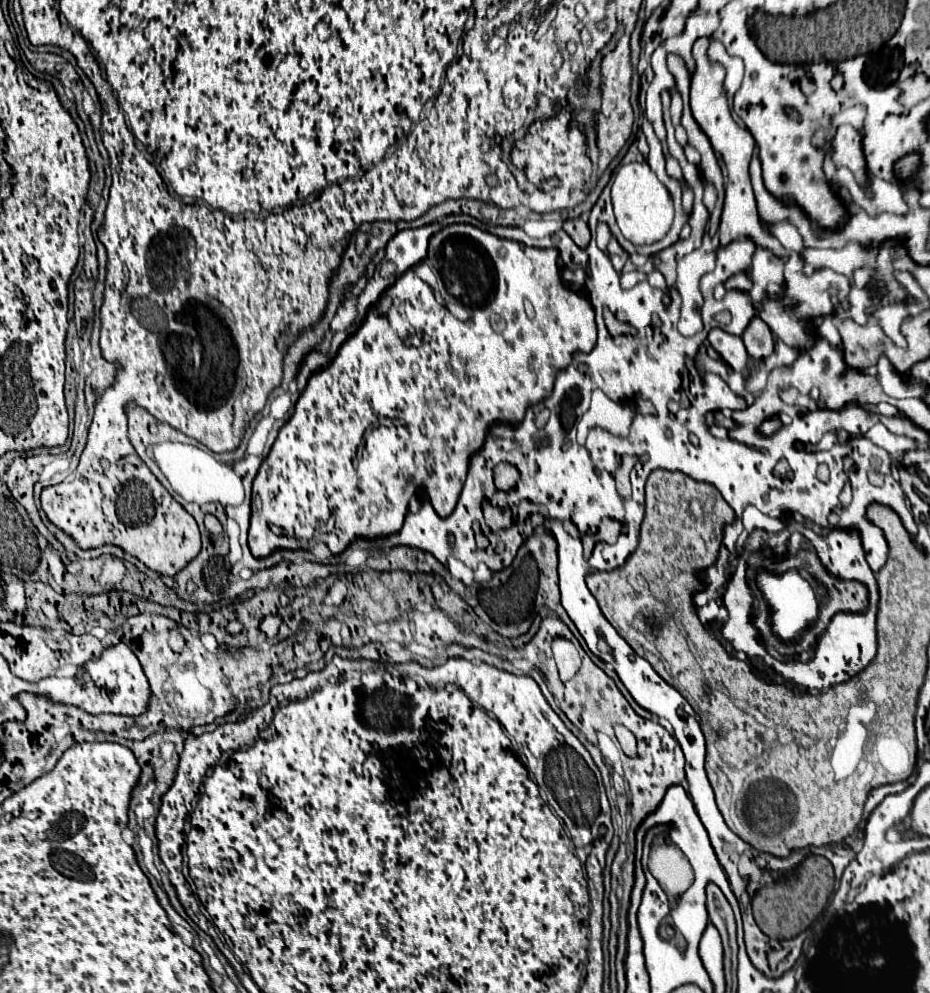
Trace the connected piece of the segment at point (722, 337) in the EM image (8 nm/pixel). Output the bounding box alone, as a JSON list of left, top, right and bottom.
[707,328,749,373]

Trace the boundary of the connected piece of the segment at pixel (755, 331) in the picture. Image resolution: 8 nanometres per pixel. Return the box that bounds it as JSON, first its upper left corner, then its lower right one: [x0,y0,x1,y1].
[751,317,773,359]

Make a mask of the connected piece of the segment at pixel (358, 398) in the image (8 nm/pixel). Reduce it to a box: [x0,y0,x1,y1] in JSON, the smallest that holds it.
[249,225,595,557]

